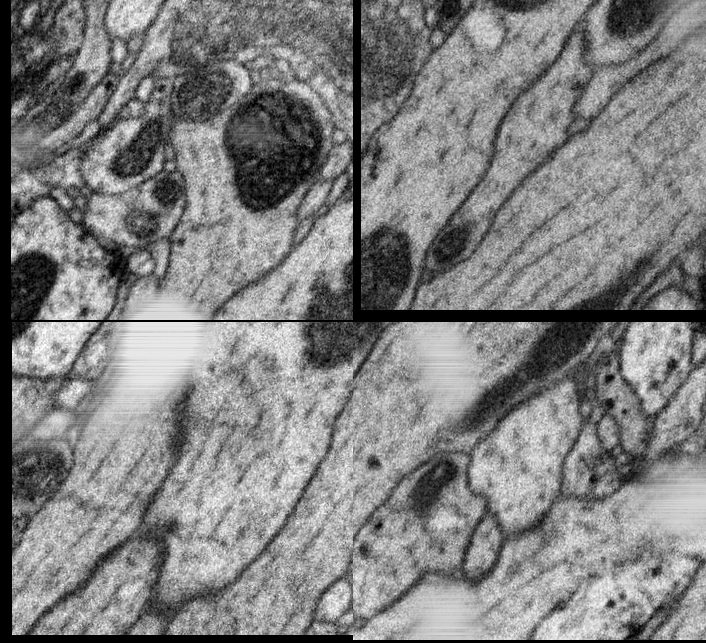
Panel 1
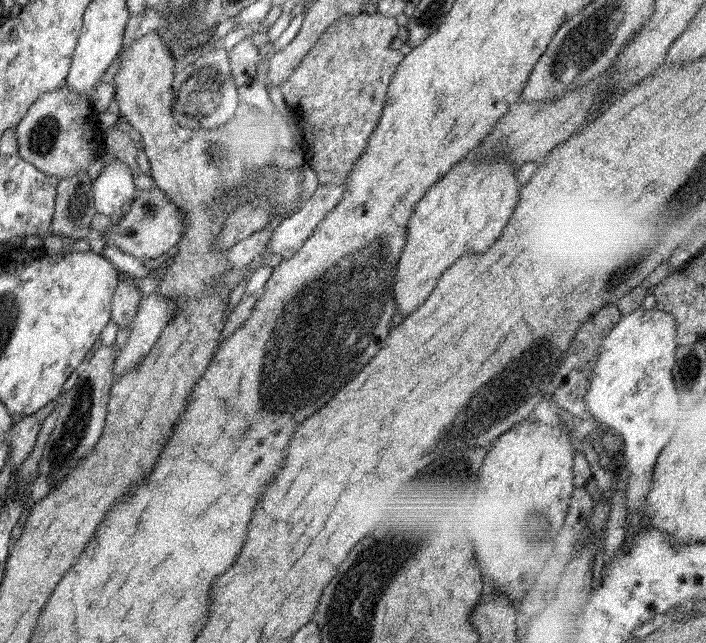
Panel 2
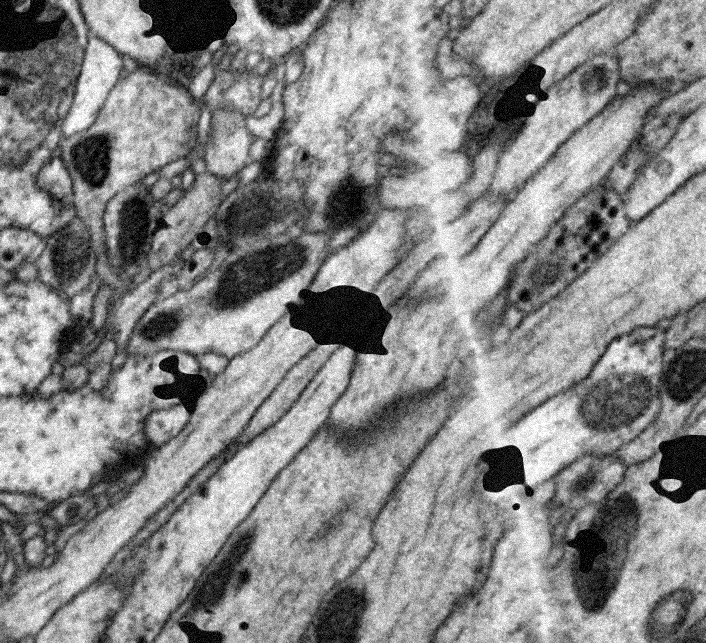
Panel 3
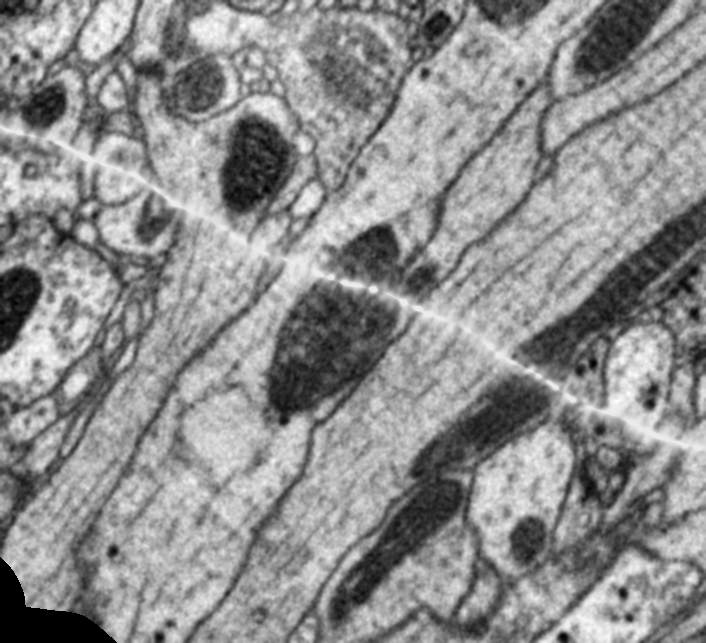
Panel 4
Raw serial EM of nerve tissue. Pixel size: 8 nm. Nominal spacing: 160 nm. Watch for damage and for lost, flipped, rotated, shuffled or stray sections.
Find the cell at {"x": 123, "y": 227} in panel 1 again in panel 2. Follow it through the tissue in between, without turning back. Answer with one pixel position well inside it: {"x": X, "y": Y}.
{"x": 155, "y": 224}

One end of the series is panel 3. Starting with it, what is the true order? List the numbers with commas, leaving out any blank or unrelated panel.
3, 2, 4, 1

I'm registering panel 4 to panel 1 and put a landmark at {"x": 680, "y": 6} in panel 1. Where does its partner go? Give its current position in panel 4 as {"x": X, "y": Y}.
{"x": 665, "y": 29}

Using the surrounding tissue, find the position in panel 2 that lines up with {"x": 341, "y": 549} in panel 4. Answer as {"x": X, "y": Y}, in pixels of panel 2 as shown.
{"x": 347, "y": 543}

